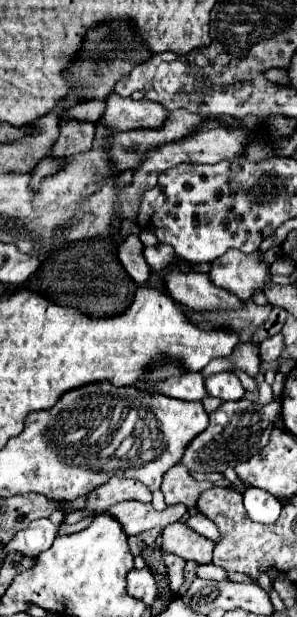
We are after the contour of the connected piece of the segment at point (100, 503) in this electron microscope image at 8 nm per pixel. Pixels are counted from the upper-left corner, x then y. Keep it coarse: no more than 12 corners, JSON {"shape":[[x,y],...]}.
{"shape":[[112,477],[88,495],[84,511],[100,515],[128,499],[150,503],[136,479]]}

